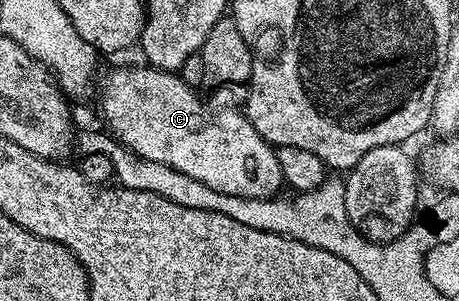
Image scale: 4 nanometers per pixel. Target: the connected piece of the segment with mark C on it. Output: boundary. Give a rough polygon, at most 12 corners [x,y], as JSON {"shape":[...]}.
{"shape":[[120,66],[107,133],[214,188],[271,198],[276,150],[179,73]]}

